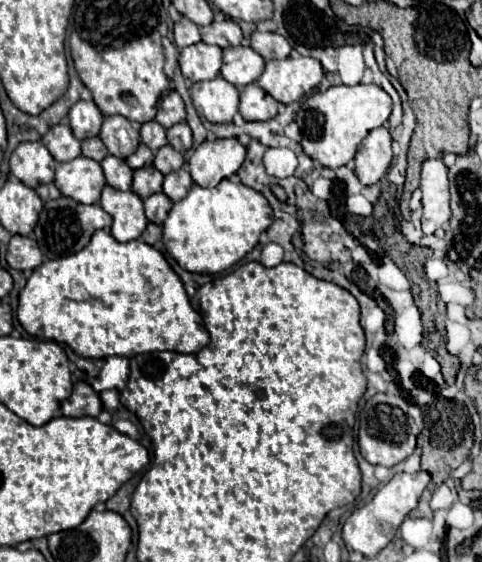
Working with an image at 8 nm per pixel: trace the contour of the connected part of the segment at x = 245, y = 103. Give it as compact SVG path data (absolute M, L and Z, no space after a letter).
M247 84L241 92L239 112L245 120L269 120L277 114L277 100L261 90L257 84Z

